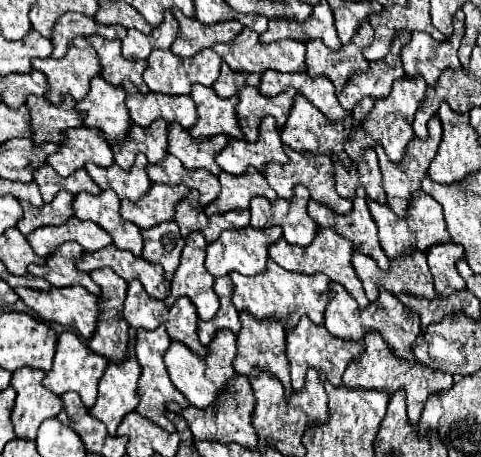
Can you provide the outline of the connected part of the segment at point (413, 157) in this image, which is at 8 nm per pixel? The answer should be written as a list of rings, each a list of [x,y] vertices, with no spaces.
[[[434,116],[430,122],[428,122],[428,140],[418,140],[414,138],[408,148],[406,148],[406,154],[404,154],[404,160],[400,164],[392,164],[388,160],[388,156],[382,152],[382,146],[376,148],[376,154],[378,154],[378,160],[380,160],[380,170],[382,170],[382,176],[384,176],[384,190],[386,190],[386,198],[388,198],[388,206],[398,214],[398,216],[406,216],[406,210],[410,208],[410,202],[412,202],[412,194],[422,190],[422,178],[428,174],[428,166],[430,162],[434,160],[436,152],[438,152],[438,146],[442,142],[442,124],[440,120]]]

